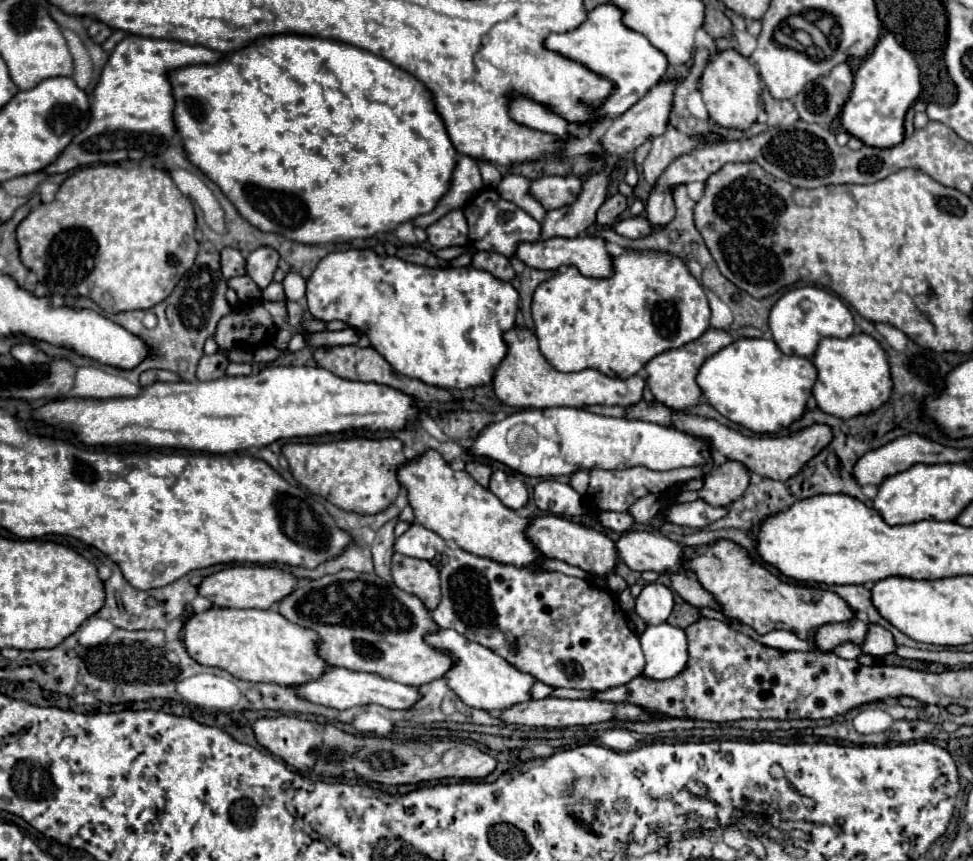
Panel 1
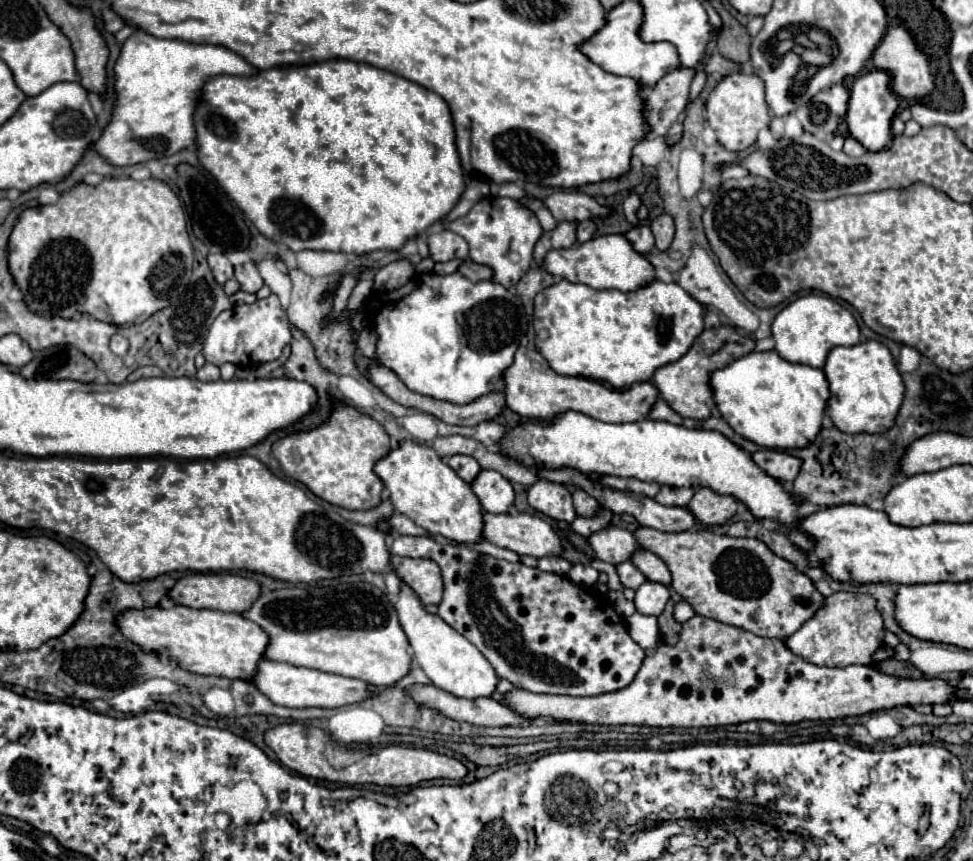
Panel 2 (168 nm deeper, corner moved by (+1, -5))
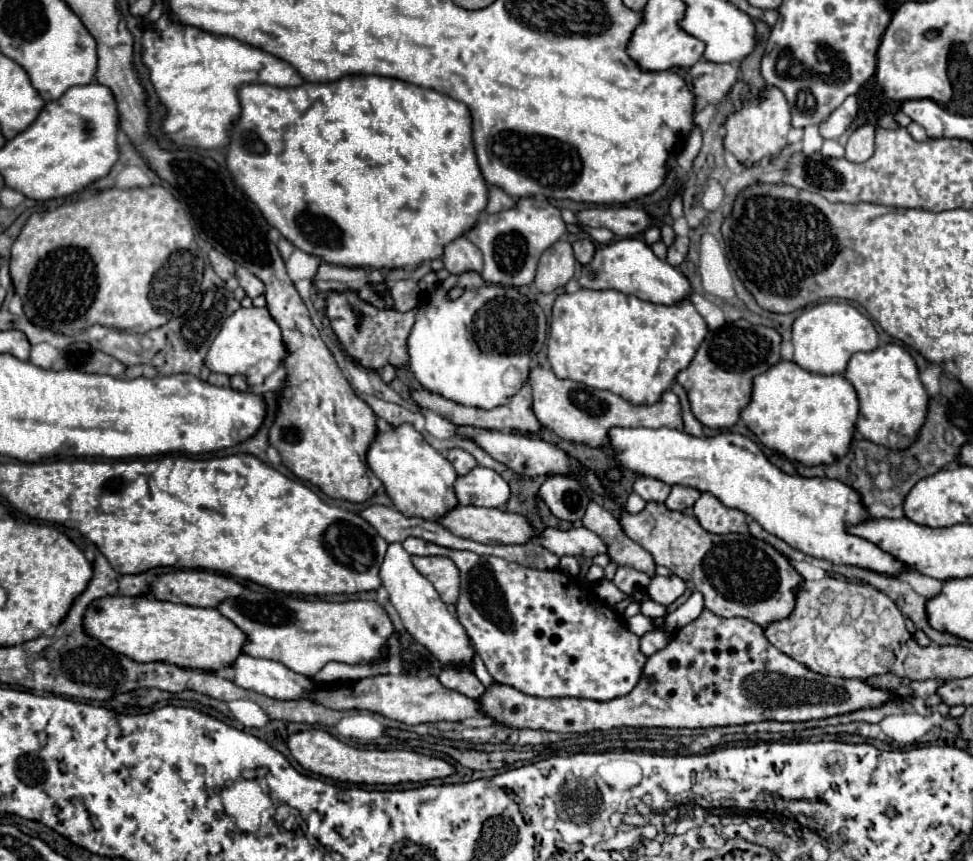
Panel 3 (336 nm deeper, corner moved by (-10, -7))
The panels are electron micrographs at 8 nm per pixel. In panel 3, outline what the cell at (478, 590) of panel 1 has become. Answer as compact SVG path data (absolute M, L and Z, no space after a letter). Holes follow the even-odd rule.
M411 537L403 541L409 555L449 557L461 575L461 595L457 601L457 619L483 659L487 671L497 683L511 685L535 697L583 697L593 701L611 701L633 691L639 683L647 657L639 649L639 637L625 629L625 619L615 607L599 605L587 591L563 571L529 569L501 557L455 551Z

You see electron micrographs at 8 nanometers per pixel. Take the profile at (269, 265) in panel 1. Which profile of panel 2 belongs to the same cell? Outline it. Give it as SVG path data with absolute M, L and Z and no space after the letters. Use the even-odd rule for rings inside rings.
M254 263L238 265L234 269L234 277L240 283L240 289L246 291L246 293L256 293L264 285L264 281L262 281L262 277L260 277L260 273L258 273Z

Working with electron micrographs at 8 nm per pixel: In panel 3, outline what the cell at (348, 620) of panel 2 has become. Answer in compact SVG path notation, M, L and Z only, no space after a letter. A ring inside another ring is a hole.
M247 591L239 599L223 601L217 609L247 633L247 643L243 647L247 655L279 661L301 675L313 677L331 661L345 665L379 665L383 661L389 661L387 647L389 637L395 633L395 627L387 611L377 601L351 599L345 603L327 603L323 599L307 601L303 597L287 597L287 593L279 591Z

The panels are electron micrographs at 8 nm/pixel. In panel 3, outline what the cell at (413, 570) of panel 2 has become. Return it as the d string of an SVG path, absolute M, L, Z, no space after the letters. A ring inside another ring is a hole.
M411 557L415 569L427 577L443 603L457 603L459 597L459 569L447 557Z

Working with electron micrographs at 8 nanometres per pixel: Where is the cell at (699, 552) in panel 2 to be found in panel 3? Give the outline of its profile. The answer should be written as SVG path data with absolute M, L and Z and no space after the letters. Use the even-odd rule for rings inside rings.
M647 503L647 507L637 513L629 515L623 513L619 519L623 523L623 531L635 539L641 547L645 547L657 565L669 567L677 577L693 581L695 589L703 593L705 597L705 609L713 611L719 617L745 617L761 627L767 627L775 621L787 619L797 603L797 589L803 583L803 577L795 571L795 567L787 561L785 555L781 555L773 545L755 539L751 535L741 533L729 533L729 535L715 535L705 531L695 517L689 517L679 511L669 511L663 503Z

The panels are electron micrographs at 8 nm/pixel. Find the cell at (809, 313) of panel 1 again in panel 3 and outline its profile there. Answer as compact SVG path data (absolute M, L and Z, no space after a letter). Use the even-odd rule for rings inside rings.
M827 301L817 303L813 307L807 307L793 323L793 347L795 357L793 361L819 375L833 375L843 373L847 367L847 361L857 351L873 351L877 347L877 331L873 323L861 315L855 307L847 303Z

